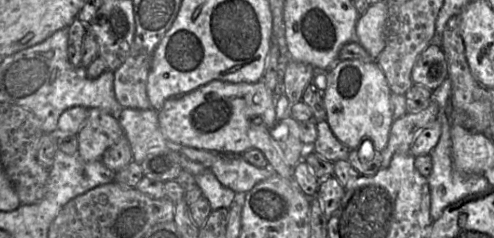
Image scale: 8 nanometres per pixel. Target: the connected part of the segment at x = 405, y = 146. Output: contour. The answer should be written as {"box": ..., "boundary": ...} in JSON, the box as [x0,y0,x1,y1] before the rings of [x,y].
{"box":[381,99,438,168],"boundary":[[[432,99],[425,110],[407,112],[403,117],[396,119],[391,127],[388,144],[381,152],[382,168],[389,167],[396,153],[411,152],[411,146],[418,133],[437,120],[438,112],[438,106]]]}

